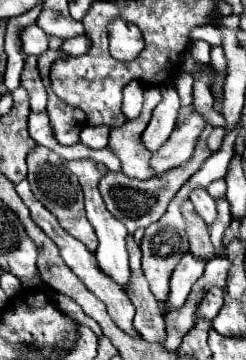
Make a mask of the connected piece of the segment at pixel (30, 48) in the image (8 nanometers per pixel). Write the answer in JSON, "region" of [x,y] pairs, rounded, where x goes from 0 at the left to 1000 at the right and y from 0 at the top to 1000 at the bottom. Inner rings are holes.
{"region":[[[150,67],[110,72],[85,83],[85,128],[93,128],[93,150],[159,156],[167,144],[191,139],[191,94]]]}

